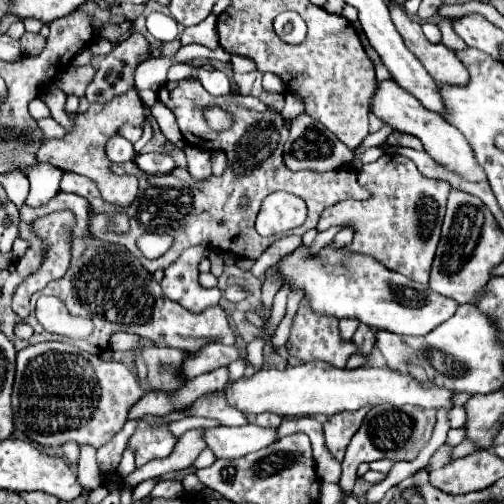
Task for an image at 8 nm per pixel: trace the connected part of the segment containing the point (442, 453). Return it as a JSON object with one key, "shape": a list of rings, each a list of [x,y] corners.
{"shape":[[[443,445],[433,457],[431,457],[431,461],[427,463],[427,467],[425,467],[425,471],[433,471],[433,469],[437,469],[437,467],[443,467],[443,465],[447,465],[447,461],[449,461],[449,451],[451,451],[451,447],[447,447],[447,445]]]}

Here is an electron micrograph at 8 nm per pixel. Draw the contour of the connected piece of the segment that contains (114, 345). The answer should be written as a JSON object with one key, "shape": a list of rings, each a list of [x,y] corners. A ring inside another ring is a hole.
{"shape":[[[117,331],[117,333],[113,333],[109,337],[109,347],[113,351],[133,351],[137,345],[139,345],[139,337],[137,335],[131,335],[131,333]]]}

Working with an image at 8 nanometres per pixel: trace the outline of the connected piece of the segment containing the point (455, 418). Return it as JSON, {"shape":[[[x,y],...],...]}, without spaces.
{"shape":[[[453,407],[451,413],[447,415],[447,419],[449,419],[449,427],[451,427],[451,429],[461,427],[461,425],[465,423],[465,409],[461,409],[461,407]]]}

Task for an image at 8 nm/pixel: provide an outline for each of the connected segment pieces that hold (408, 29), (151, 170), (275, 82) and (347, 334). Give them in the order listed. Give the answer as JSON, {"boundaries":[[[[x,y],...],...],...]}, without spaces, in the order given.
{"boundaries":[[[[391,5],[391,17],[401,33],[407,49],[423,63],[423,67],[429,71],[429,75],[441,83],[441,85],[467,85],[469,83],[469,71],[465,65],[457,59],[455,51],[447,49],[445,45],[433,45],[427,41],[427,37],[421,31],[421,25],[411,21],[403,7]]],[[[147,153],[147,155],[137,155],[135,163],[139,169],[147,175],[157,175],[157,173],[171,173],[177,165],[167,153]]],[[[265,73],[263,75],[263,89],[267,93],[285,93],[287,91],[287,87],[281,81],[281,77],[275,77],[273,73]]],[[[341,319],[339,321],[339,329],[341,329],[341,337],[343,339],[351,339],[353,337],[353,333],[355,333],[355,329],[357,329],[357,325],[359,325],[359,321],[357,319]]]]}

